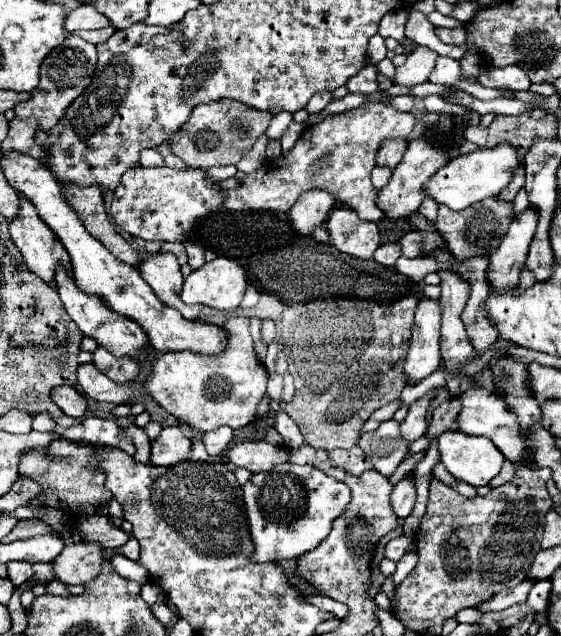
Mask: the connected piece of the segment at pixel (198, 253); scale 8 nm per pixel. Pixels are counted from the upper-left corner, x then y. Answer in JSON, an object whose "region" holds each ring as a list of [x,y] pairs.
{"region":[[[187,244],[187,256],[189,256],[189,266],[191,266],[191,270],[197,270],[201,264],[205,264],[203,246],[197,246],[197,244]]]}

